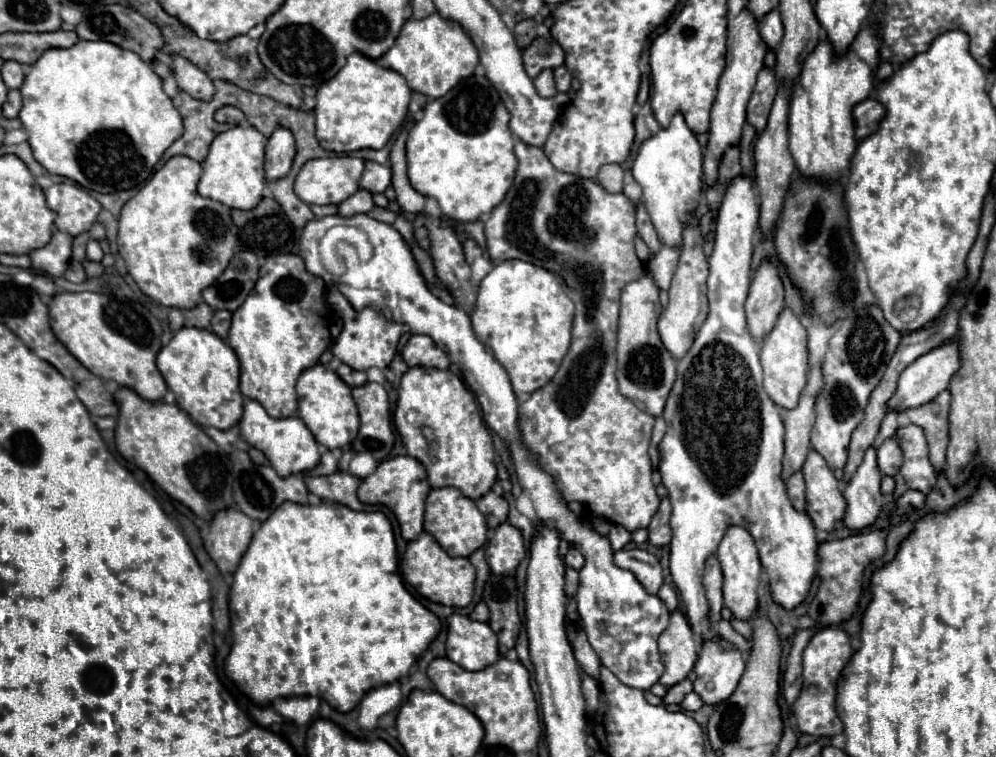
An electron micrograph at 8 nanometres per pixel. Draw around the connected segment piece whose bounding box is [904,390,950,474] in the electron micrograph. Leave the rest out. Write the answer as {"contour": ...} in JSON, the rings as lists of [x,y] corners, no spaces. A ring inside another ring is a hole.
{"contour":[[[940,392],[928,404],[918,408],[910,408],[904,412],[906,420],[924,428],[928,448],[930,448],[930,462],[938,474],[946,472],[946,446],[950,442],[948,432],[948,414],[950,414],[950,392]]]}

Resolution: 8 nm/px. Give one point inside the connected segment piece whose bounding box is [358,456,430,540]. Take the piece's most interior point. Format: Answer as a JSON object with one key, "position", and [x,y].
{"position":[400,483]}

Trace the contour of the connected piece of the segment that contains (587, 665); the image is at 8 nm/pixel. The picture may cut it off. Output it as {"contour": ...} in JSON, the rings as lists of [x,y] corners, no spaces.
{"contour":[[[568,598],[568,608],[566,608],[566,630],[568,630],[568,640],[572,644],[574,656],[582,668],[582,672],[598,678],[598,654],[594,654],[586,632],[582,632],[582,620],[576,610],[576,600]]]}

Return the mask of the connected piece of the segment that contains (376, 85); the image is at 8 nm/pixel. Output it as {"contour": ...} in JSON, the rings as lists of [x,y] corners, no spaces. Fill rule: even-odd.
{"contour":[[[350,54],[346,66],[316,94],[316,138],[324,150],[330,152],[354,152],[362,148],[380,150],[402,124],[408,114],[412,90],[406,80],[388,68],[382,68],[376,60],[364,54]]]}

